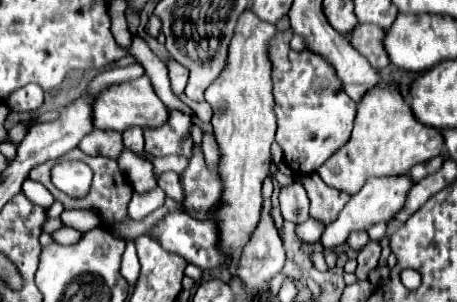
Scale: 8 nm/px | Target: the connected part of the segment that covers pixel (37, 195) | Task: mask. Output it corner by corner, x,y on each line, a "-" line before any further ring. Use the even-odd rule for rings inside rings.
24,180
22,192
24,192
24,196
26,196
32,204
38,204
38,206
42,206
42,208
48,208
50,204
54,204
54,196
52,196
42,184
38,184
38,182
34,182
34,180

